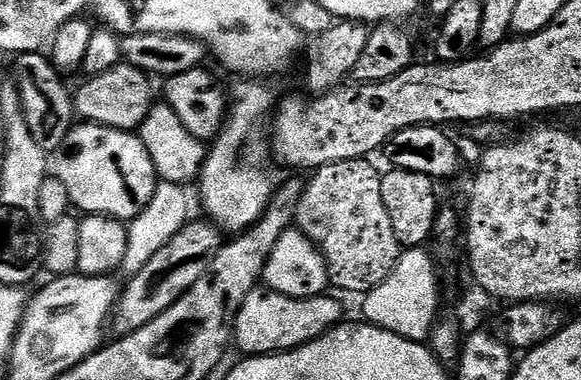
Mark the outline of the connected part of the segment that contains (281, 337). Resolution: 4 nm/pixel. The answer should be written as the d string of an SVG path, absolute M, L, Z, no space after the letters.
M260 285L249 292L235 315L233 343L234 346L239 346L244 351L242 354L247 357L278 355L320 339L325 332L338 327L344 319L343 307L331 293L298 299L285 297L281 293L270 291L265 285Z

